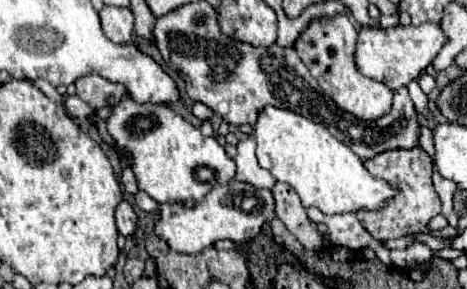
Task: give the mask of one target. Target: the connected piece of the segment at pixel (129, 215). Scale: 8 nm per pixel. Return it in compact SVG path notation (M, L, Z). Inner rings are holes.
M120 202L116 208L116 226L122 236L132 236L138 230L138 216L128 202Z

